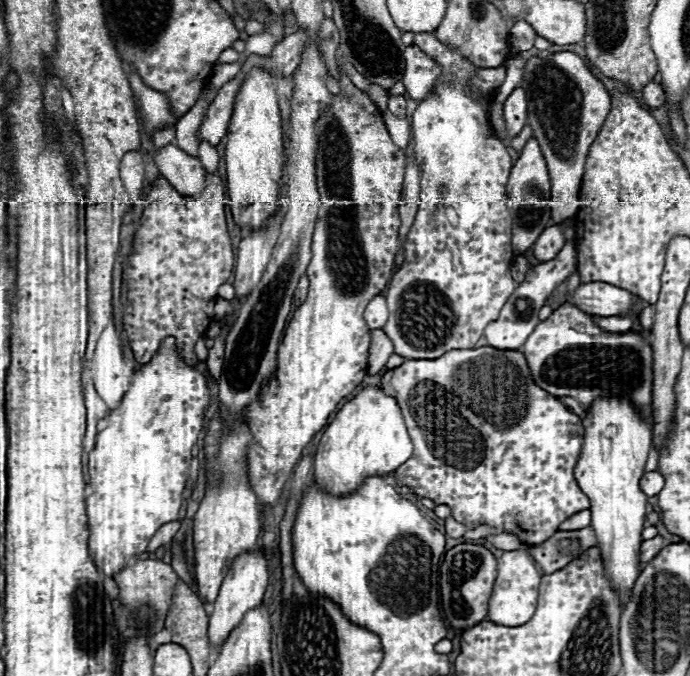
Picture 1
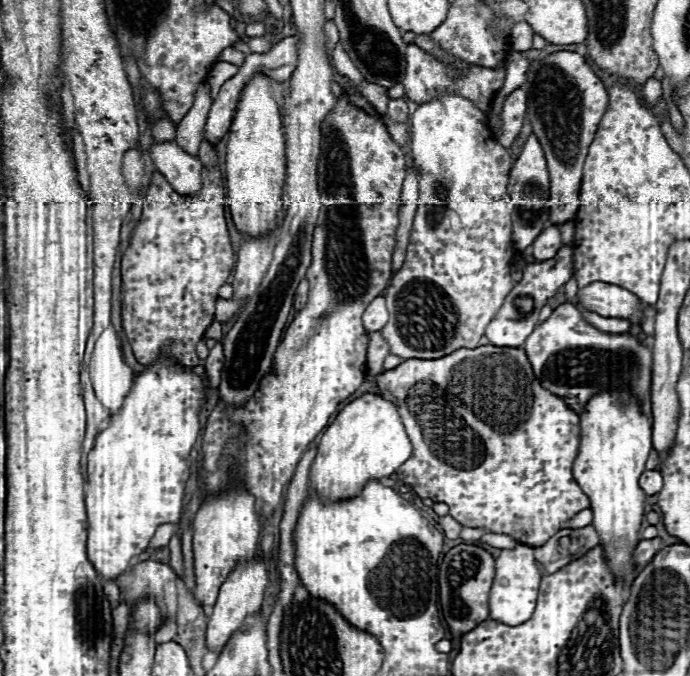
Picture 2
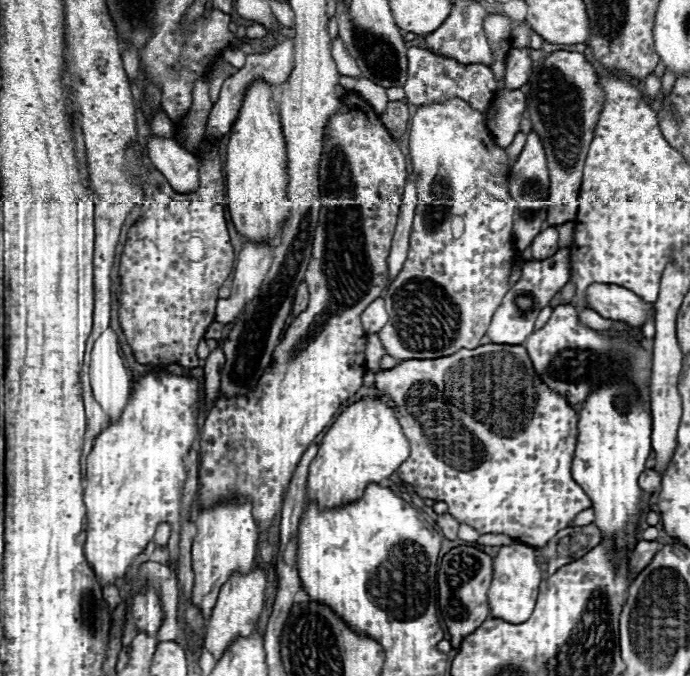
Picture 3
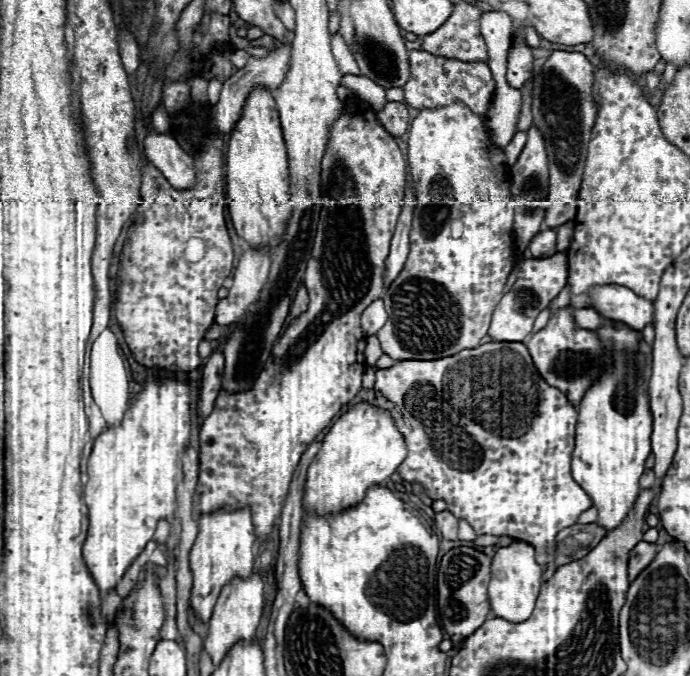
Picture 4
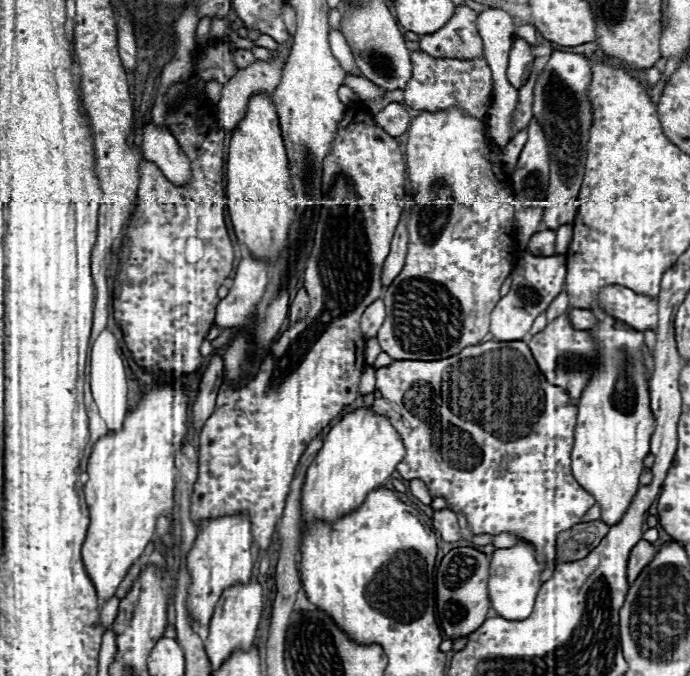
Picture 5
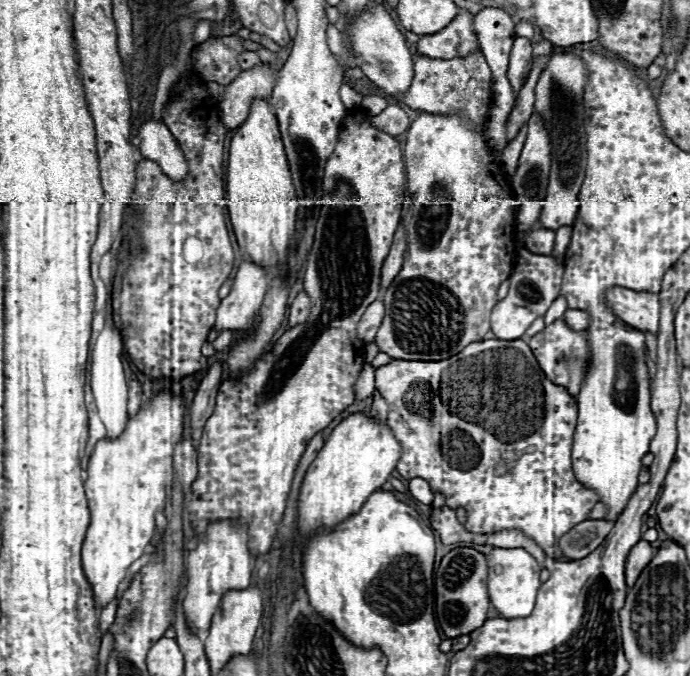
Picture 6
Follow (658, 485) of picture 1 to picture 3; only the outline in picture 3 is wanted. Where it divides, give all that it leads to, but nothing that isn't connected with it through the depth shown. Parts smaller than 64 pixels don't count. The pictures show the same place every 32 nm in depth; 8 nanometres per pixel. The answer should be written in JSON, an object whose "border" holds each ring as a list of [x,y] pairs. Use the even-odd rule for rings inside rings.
{"border":[[[644,470],[640,474],[640,488],[648,494],[654,494],[656,490],[660,490],[660,480],[662,476],[656,470]]]}

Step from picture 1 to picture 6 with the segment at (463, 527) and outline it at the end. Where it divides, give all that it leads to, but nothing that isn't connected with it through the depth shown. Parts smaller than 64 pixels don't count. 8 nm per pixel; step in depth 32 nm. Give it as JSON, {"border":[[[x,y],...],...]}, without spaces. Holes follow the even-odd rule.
{"border":[[[448,506],[432,510],[430,516],[432,528],[440,534],[440,540],[444,544],[454,544],[454,542],[474,542],[474,544],[484,544],[488,538],[484,534],[472,534],[466,532],[460,522],[456,520],[456,512],[450,510]]]}

